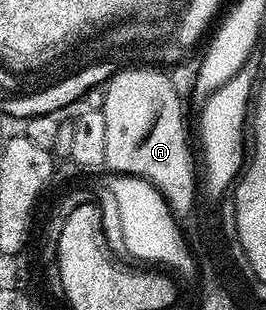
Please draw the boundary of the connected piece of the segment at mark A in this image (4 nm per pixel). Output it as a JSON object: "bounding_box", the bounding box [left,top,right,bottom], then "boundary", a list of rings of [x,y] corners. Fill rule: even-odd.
{"bounding_box":[101,63,195,219],"boundary":[[[139,63],[113,72],[106,82],[101,104],[105,115],[105,165],[116,174],[148,181],[166,199],[176,218],[184,219],[195,205],[195,165],[191,162],[191,145],[187,142],[187,125],[183,122],[184,98],[174,90],[170,76],[162,71],[162,68]]]}

